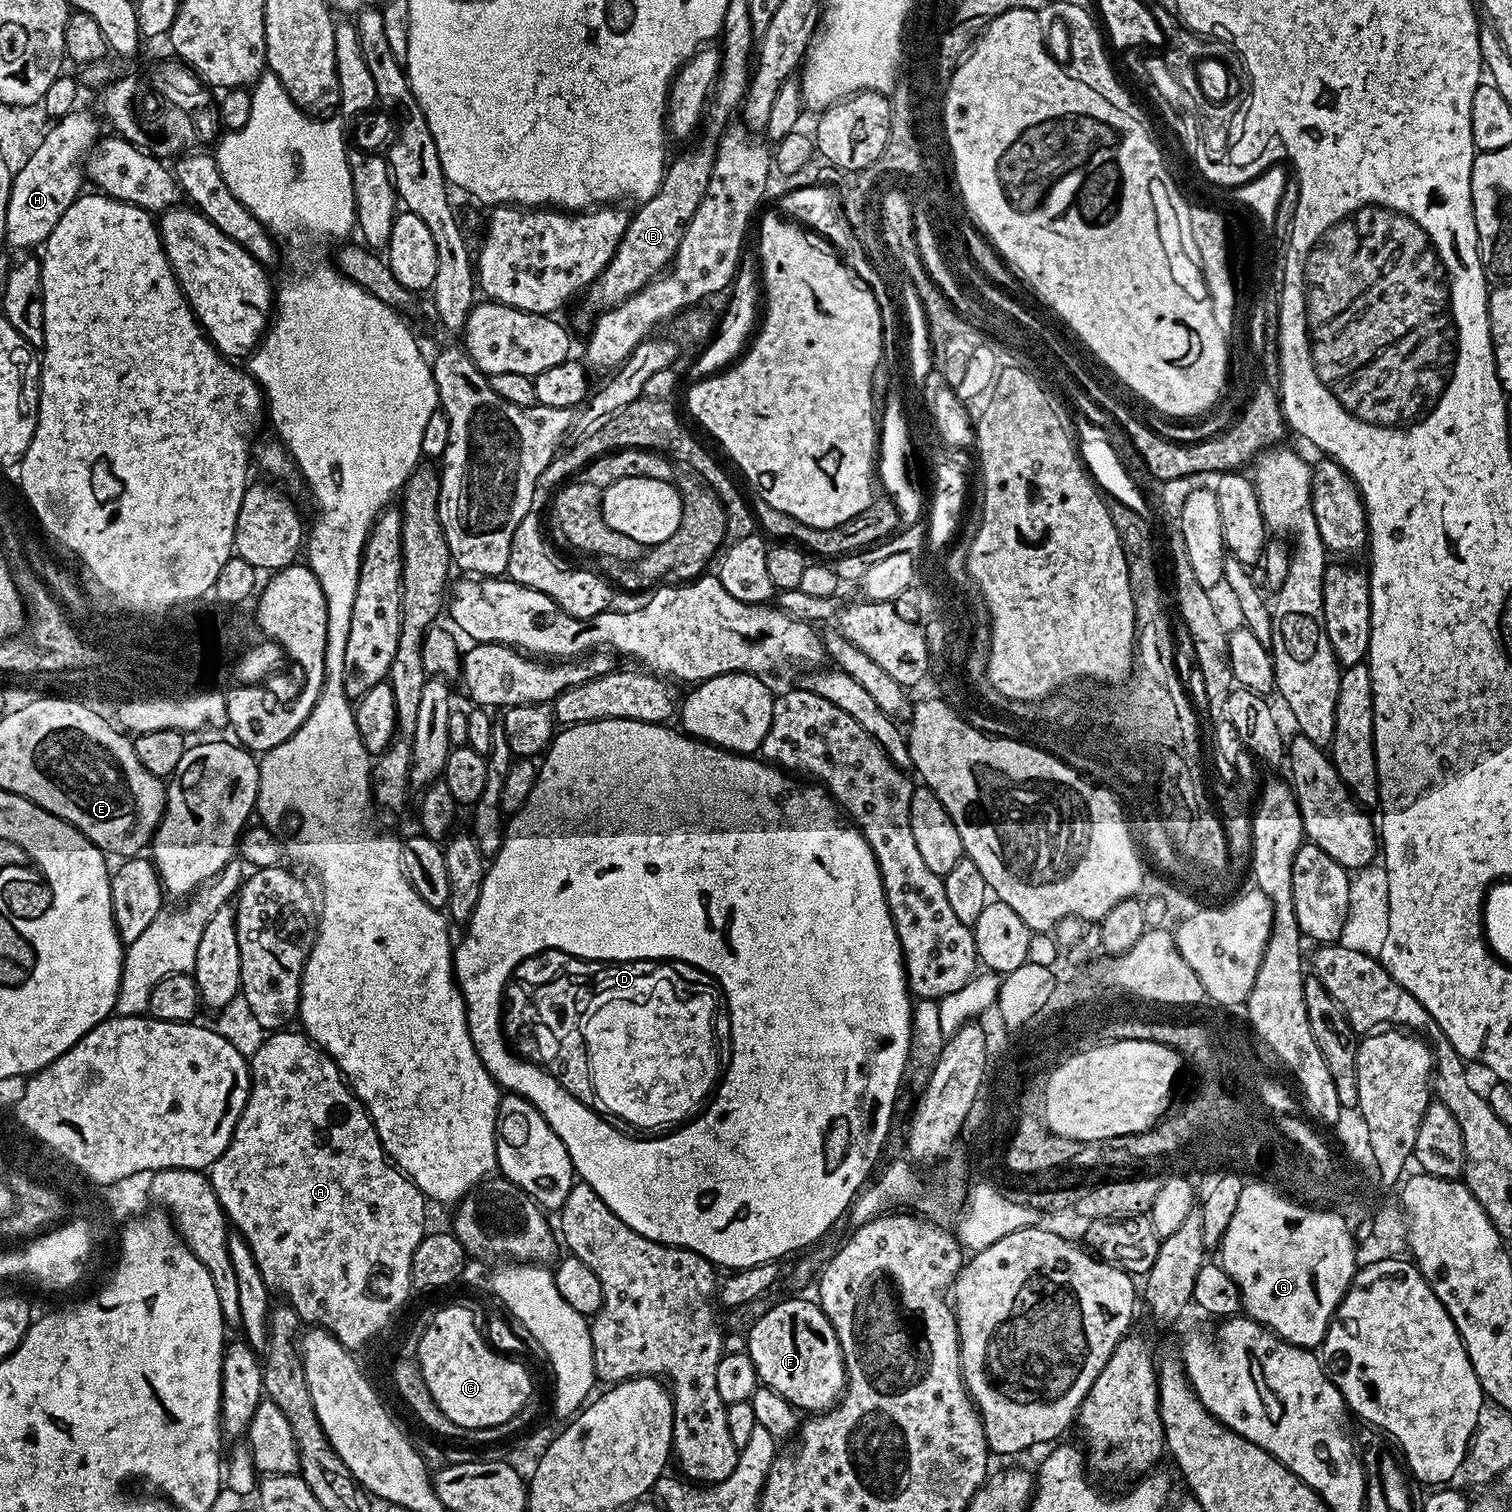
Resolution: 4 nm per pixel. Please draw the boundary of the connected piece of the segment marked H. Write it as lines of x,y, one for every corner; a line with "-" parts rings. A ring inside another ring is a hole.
73,110
57,119
52,124
53,128
39,137
34,154
22,170
13,175
6,208
6,230
2,234
14,250
26,252
34,246
43,245
62,214
66,214
76,197
81,195
80,183
86,180
82,161
92,151
92,145
101,132
95,118
88,112
80,111

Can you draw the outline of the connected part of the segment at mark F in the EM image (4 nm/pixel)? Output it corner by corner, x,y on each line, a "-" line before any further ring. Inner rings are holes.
784,1300
773,1308
768,1308
752,1324
748,1332
746,1355
752,1359
757,1381
763,1387
773,1388
782,1398
791,1402
792,1407
808,1414
819,1414
832,1407
840,1399
846,1377
844,1374
844,1355
838,1342
838,1334
826,1318
819,1303
808,1300

